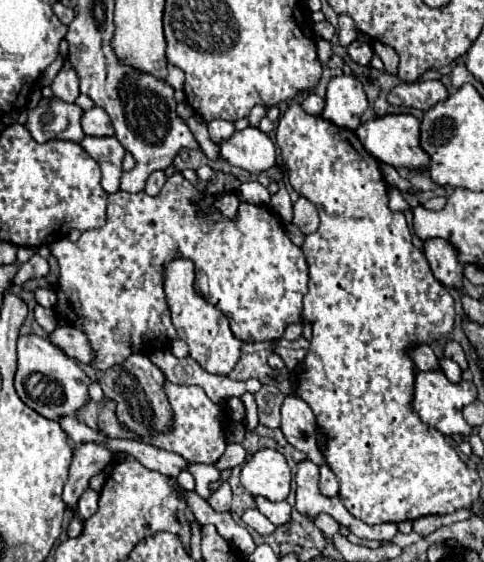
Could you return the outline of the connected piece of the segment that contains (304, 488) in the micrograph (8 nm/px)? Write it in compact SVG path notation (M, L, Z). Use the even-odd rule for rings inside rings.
M305 459L305 461L301 461L301 463L297 465L295 483L297 483L295 509L297 509L301 515L309 517L309 519L313 519L313 517L317 517L317 515L321 515L321 513L327 513L327 515L331 515L339 525L345 525L351 533L355 533L355 535L361 537L361 539L391 541L391 537L397 533L397 525L395 525L395 523L385 523L385 525L373 525L373 527L371 527L371 525L367 525L365 521L353 517L353 515L345 509L345 505L343 505L339 496L335 496L334 499L331 497L323 497L321 491L319 491L319 467L317 467L313 461L309 461L309 459Z

